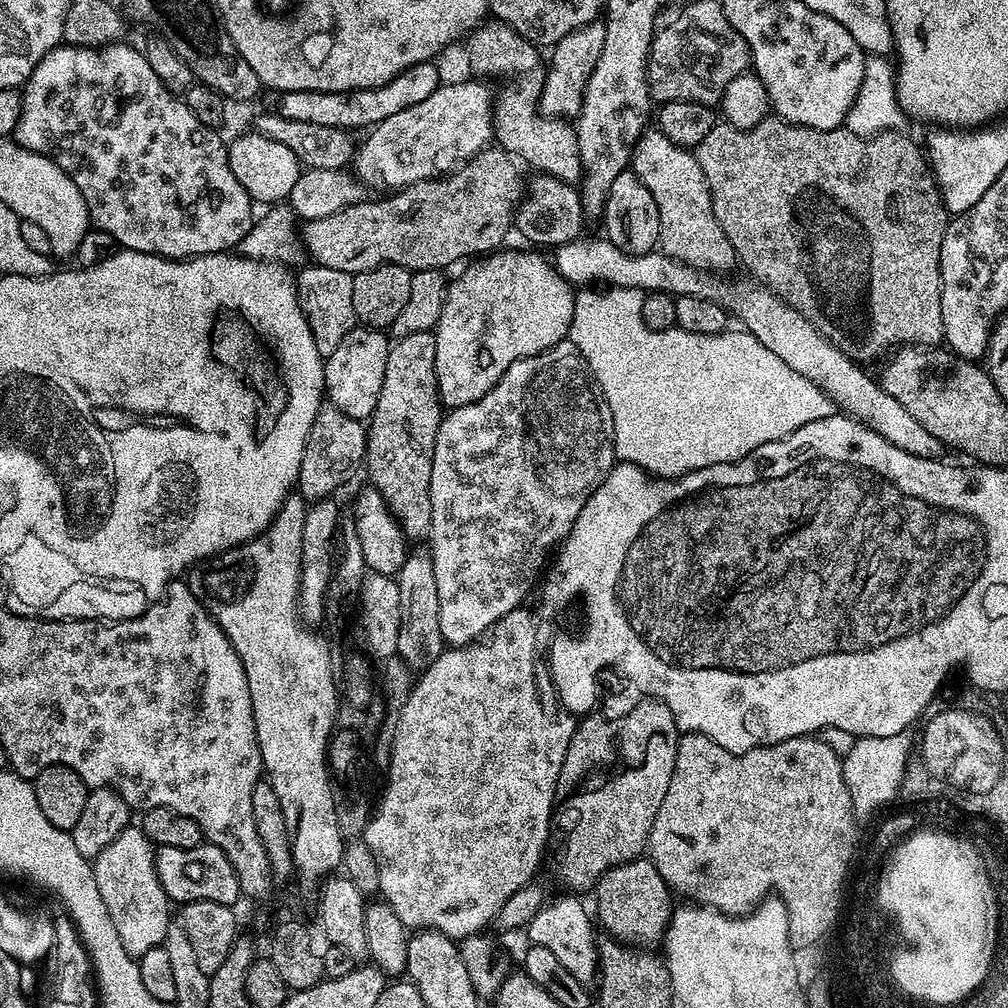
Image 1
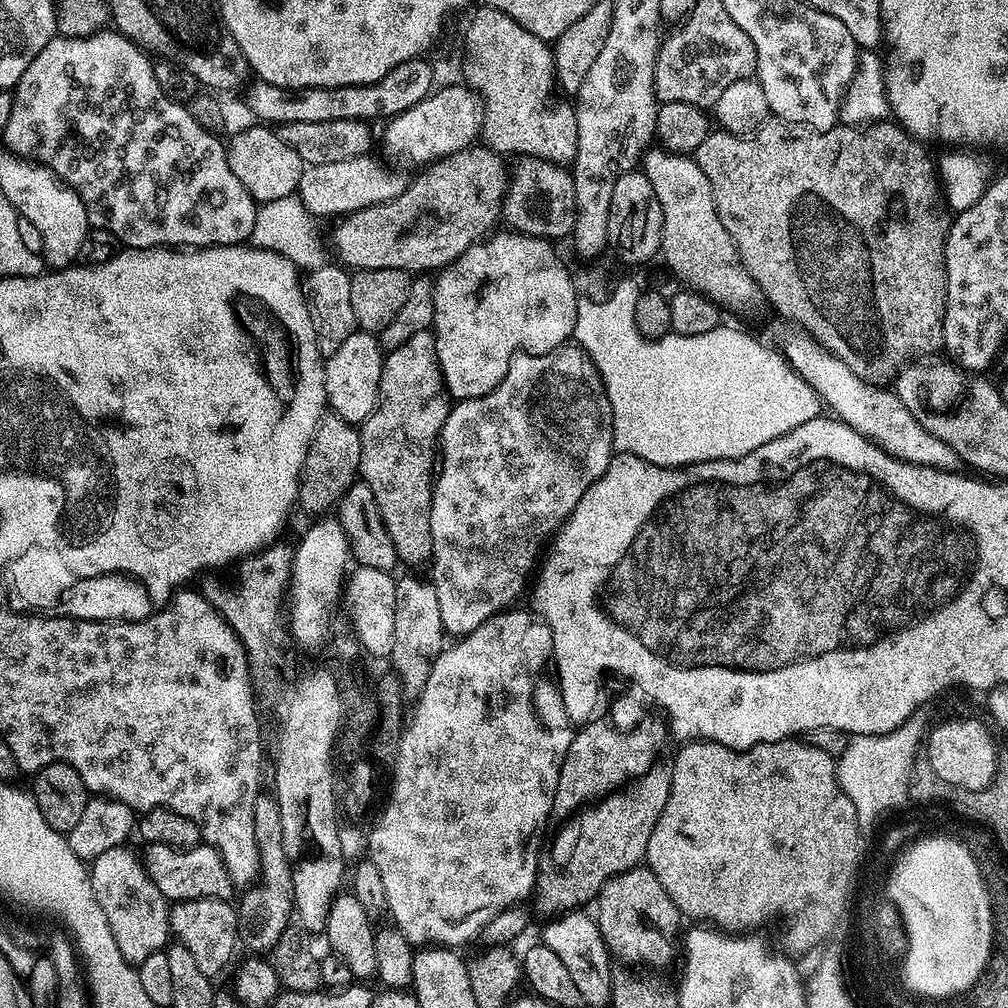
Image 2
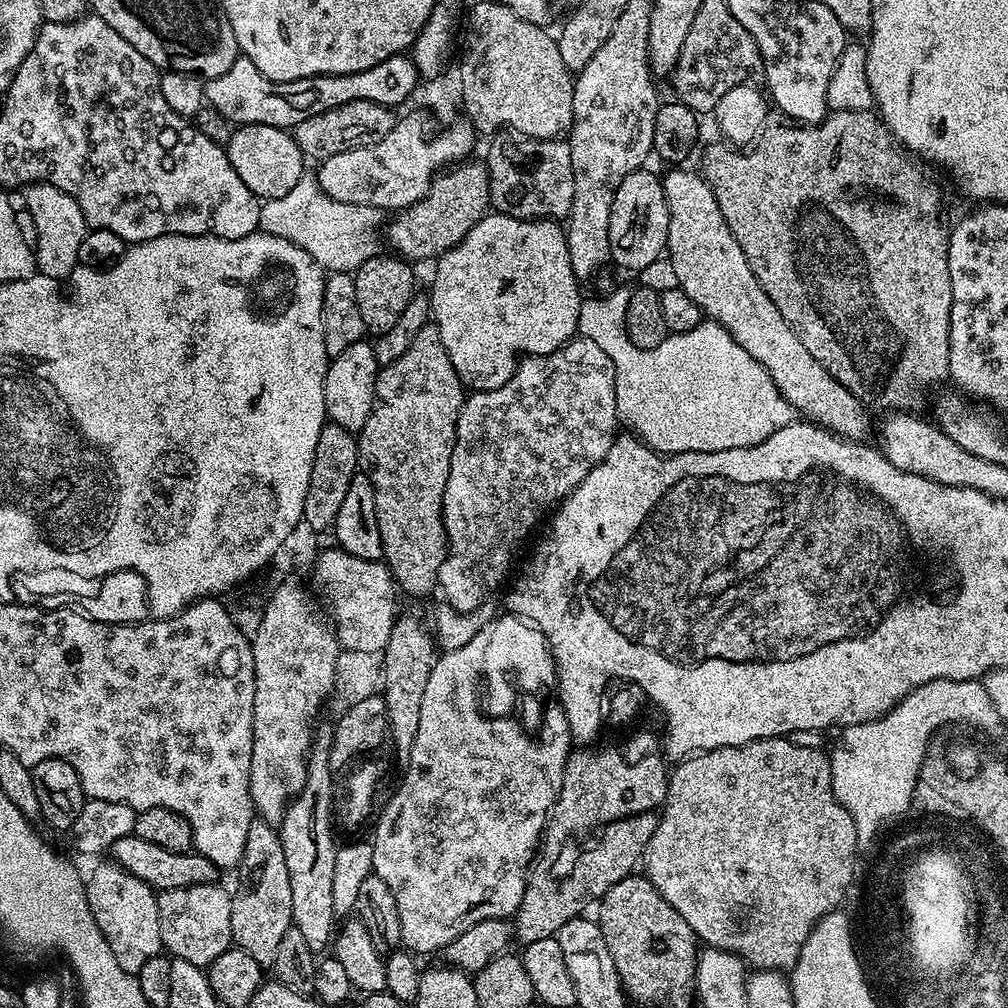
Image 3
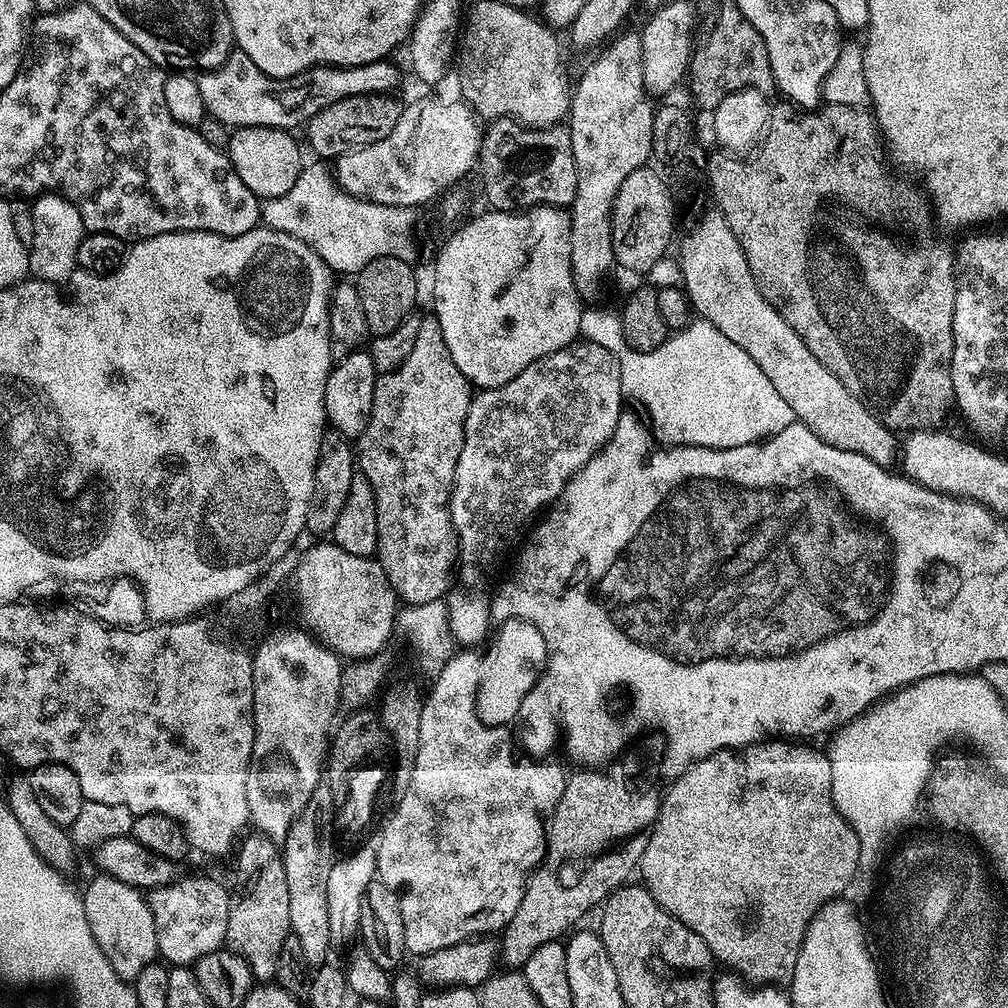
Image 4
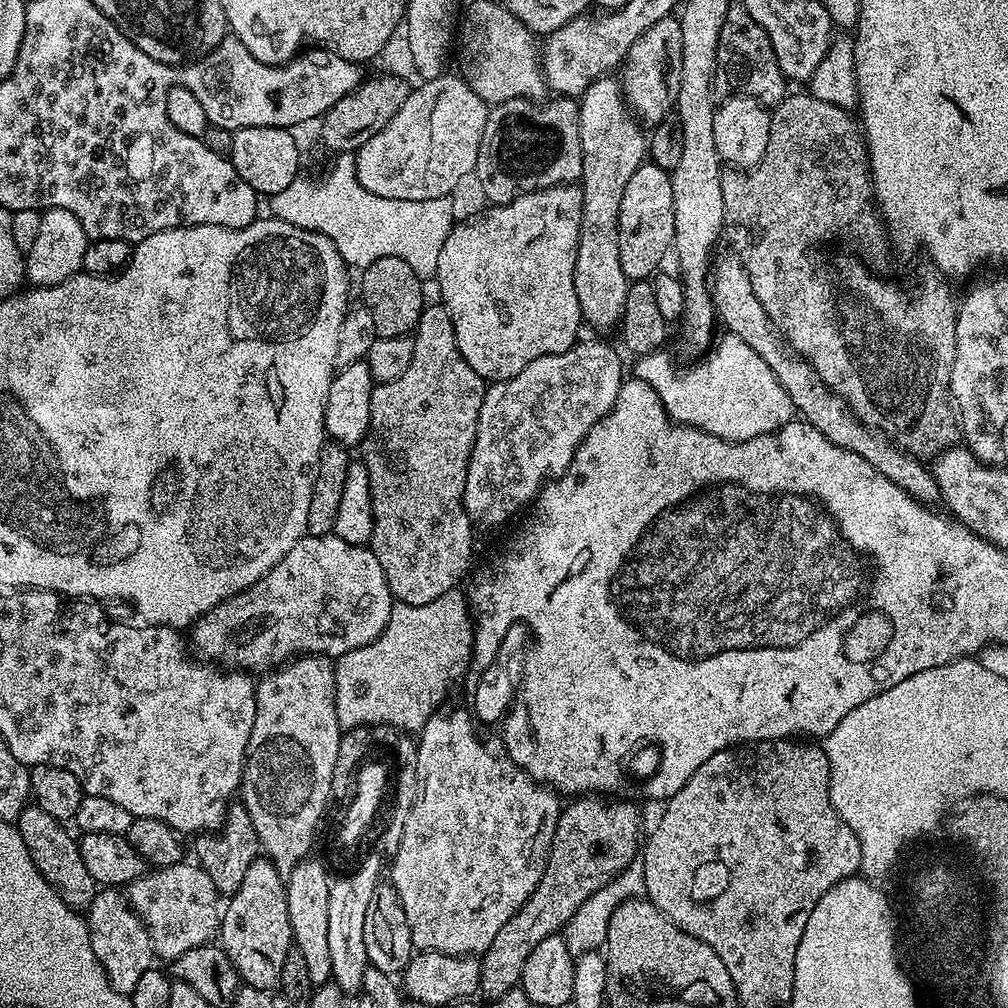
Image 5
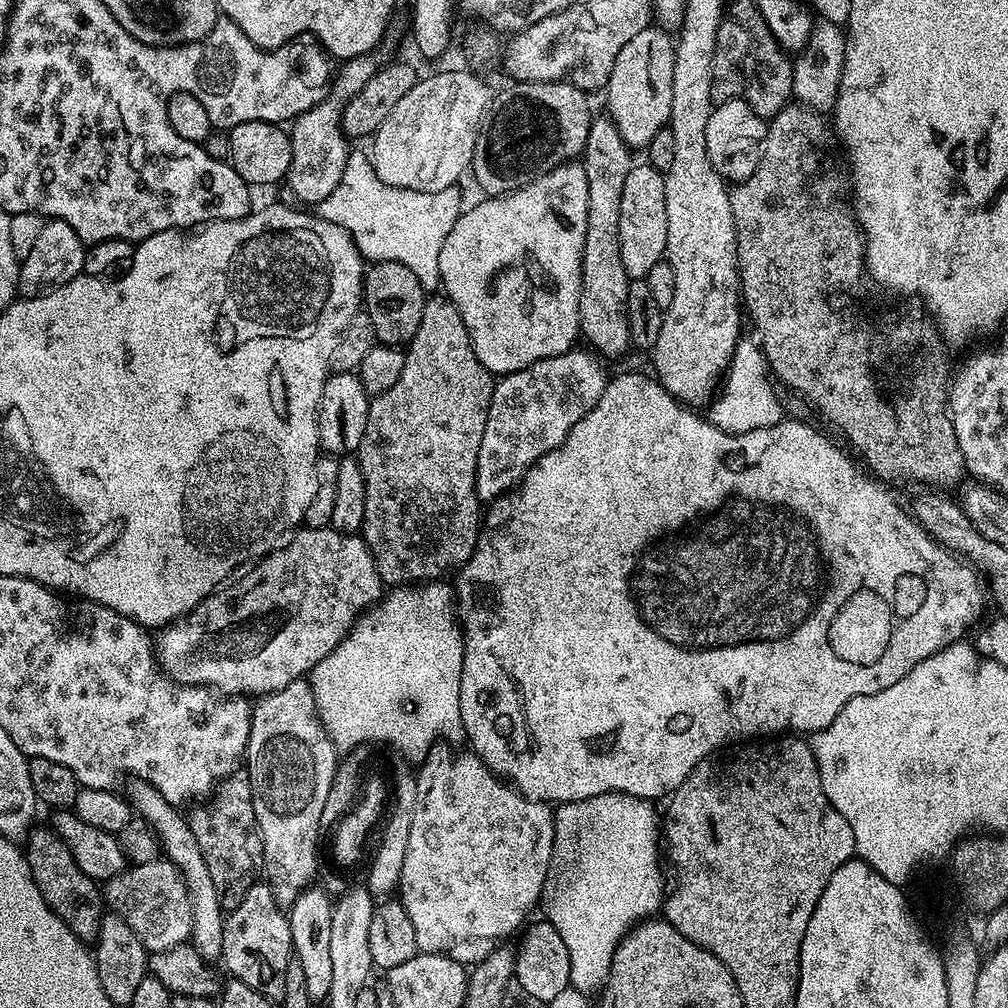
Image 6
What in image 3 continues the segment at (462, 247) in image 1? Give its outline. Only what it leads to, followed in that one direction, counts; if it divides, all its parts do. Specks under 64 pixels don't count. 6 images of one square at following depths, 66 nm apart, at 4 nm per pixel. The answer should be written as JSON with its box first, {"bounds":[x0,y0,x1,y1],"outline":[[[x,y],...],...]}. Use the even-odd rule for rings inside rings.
{"bounds":[386,162,490,262],"outline":[[[464,162],[439,173],[423,200],[395,213],[392,225],[386,228],[395,255],[409,262],[439,258],[462,242],[468,231],[486,215],[490,208],[488,169],[483,163],[472,163]]]}

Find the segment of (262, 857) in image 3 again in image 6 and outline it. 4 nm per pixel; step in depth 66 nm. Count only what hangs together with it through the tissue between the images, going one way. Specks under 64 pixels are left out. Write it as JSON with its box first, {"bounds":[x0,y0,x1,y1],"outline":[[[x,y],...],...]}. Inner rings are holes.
{"bounds":[219,882,294,1002],"outline":[[[257,882],[246,890],[246,898],[238,902],[238,906],[231,909],[225,915],[224,929],[222,930],[222,950],[219,959],[224,960],[223,971],[231,979],[246,982],[250,990],[258,990],[267,1000],[277,1002],[283,1001],[284,991],[286,990],[286,966],[294,958],[292,951],[292,939],[290,938],[290,922],[287,915],[282,911],[280,904],[274,898],[267,882]]]}

